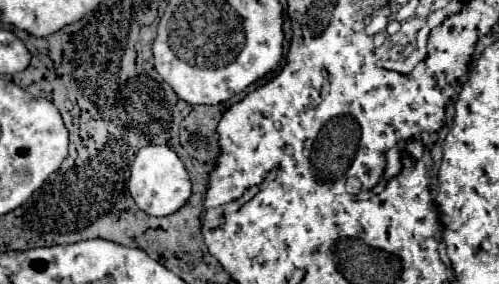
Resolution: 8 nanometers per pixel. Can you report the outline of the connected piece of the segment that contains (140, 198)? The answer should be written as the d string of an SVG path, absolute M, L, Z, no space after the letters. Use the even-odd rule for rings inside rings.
M147 145L143 147L133 165L131 165L131 177L129 177L129 191L135 199L137 207L143 209L149 215L171 215L179 211L187 199L191 197L191 181L185 171L185 165L175 155L173 149L165 145Z

